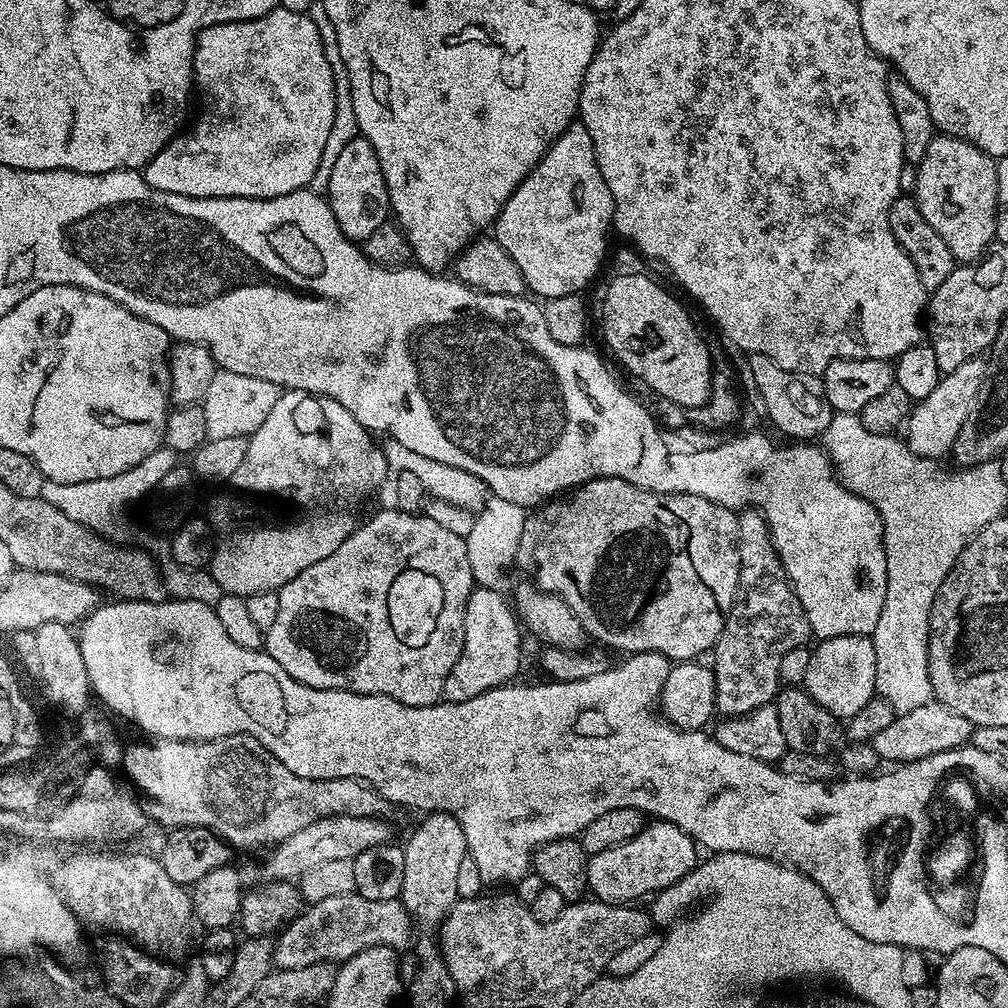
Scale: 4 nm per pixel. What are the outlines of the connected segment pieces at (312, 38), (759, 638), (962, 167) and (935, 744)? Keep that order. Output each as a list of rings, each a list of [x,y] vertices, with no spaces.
[[[276,7],[273,12],[259,16],[257,20],[236,20],[233,24],[215,24],[204,28],[196,37],[196,53],[192,63],[192,78],[195,91],[200,92],[200,117],[196,120],[196,128],[188,133],[177,135],[176,139],[160,151],[159,154],[144,167],[142,175],[146,183],[154,186],[154,190],[166,190],[170,194],[183,196],[241,196],[242,198],[278,198],[299,188],[308,188],[314,178],[314,170],[322,162],[322,150],[326,146],[326,137],[330,134],[330,126],[334,126],[334,110],[336,109],[336,83],[330,62],[326,58],[326,50],[322,38],[318,34],[318,26],[314,26],[311,15],[306,12],[295,12]]]
[[[744,510],[739,513],[738,542],[740,543],[740,591],[736,593],[736,600],[732,603],[732,609],[726,618],[722,634],[716,639],[716,647],[714,649],[714,657],[716,656],[716,664],[714,663],[716,674],[716,712],[724,718],[741,716],[750,710],[761,708],[764,704],[773,703],[782,687],[780,675],[778,674],[778,662],[782,662],[782,654],[786,654],[789,650],[794,650],[795,648],[805,647],[813,639],[812,627],[806,618],[806,610],[802,610],[802,602],[798,602],[796,591],[792,589],[792,584],[784,572],[784,563],[780,561],[780,555],[777,554],[775,546],[772,545],[772,535],[768,533],[768,521],[764,519],[759,511]]]
[[[938,134],[930,142],[922,162],[916,165],[915,198],[926,222],[950,246],[960,262],[976,262],[995,241],[994,222],[998,211],[996,160],[969,140]]]
[[[935,702],[926,706],[918,706],[915,710],[899,713],[890,726],[885,726],[871,738],[871,746],[880,755],[881,761],[892,766],[913,764],[916,760],[930,758],[934,754],[949,752],[955,748],[965,747],[972,739],[973,724],[970,718],[962,718],[962,714],[954,714],[950,706],[942,706]]]

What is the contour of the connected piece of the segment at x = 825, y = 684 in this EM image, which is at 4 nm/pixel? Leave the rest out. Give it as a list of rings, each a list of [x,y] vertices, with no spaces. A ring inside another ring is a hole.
[[[839,636],[820,640],[817,645],[812,648],[810,670],[806,670],[802,685],[804,691],[811,694],[818,706],[826,706],[826,710],[837,718],[858,714],[858,710],[876,696],[876,663],[871,639],[867,636]]]

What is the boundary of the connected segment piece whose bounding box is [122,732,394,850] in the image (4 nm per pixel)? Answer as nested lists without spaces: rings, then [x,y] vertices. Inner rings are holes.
[[[246,732],[234,734],[233,736],[220,736],[216,740],[162,740],[156,738],[148,743],[152,744],[131,745],[129,743],[125,747],[122,772],[125,772],[132,779],[133,785],[131,784],[131,787],[146,801],[147,819],[149,821],[157,820],[164,827],[164,830],[205,828],[210,830],[215,836],[221,836],[233,849],[239,850],[239,848],[256,848],[259,844],[268,844],[267,846],[281,844],[286,838],[290,838],[290,834],[298,834],[298,830],[302,830],[306,826],[310,826],[310,822],[318,822],[322,818],[330,818],[331,816],[361,816],[362,818],[375,816],[377,818],[388,818],[388,815],[394,812],[393,805],[389,804],[387,800],[383,800],[376,793],[372,785],[366,784],[362,780],[355,780],[354,778],[311,780],[310,778],[302,778],[291,770],[286,770],[286,766],[282,766],[282,762],[278,762],[278,758],[274,758],[274,754],[270,754],[270,750],[266,750],[266,746],[262,746],[262,742],[258,742],[256,738],[249,736]]]

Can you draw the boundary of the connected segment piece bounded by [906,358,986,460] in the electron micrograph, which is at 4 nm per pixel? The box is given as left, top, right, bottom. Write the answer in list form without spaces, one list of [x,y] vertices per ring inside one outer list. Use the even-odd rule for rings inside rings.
[[[983,359],[962,362],[958,370],[943,373],[938,386],[934,386],[934,391],[926,394],[926,398],[915,401],[906,421],[906,443],[915,456],[940,460],[951,453],[958,438],[958,430],[962,430],[966,418],[972,413],[974,402],[984,384],[985,371],[986,364]]]

